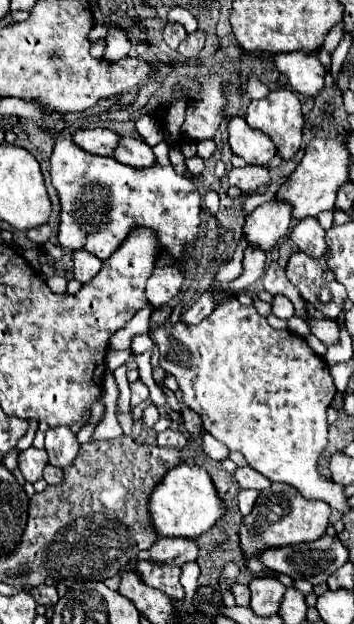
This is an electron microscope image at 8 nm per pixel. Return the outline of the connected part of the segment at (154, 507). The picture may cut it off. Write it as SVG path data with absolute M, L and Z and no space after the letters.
M181 462L175 468L167 470L165 476L159 480L159 484L153 488L147 510L149 510L149 520L157 536L195 538L207 532L223 516L225 504L217 496L217 490L203 468Z

